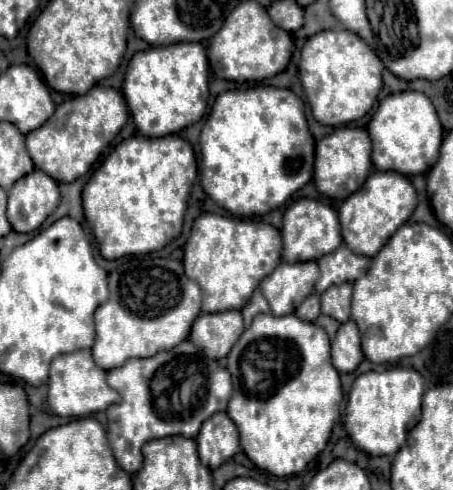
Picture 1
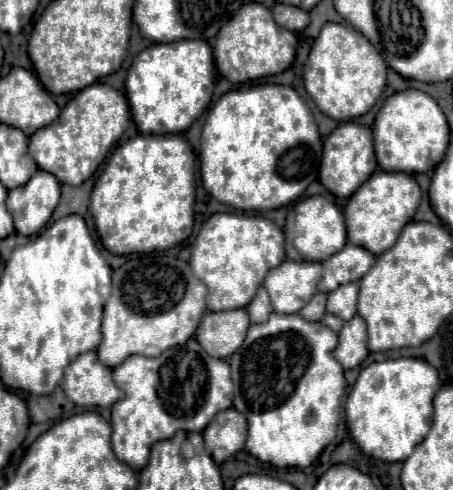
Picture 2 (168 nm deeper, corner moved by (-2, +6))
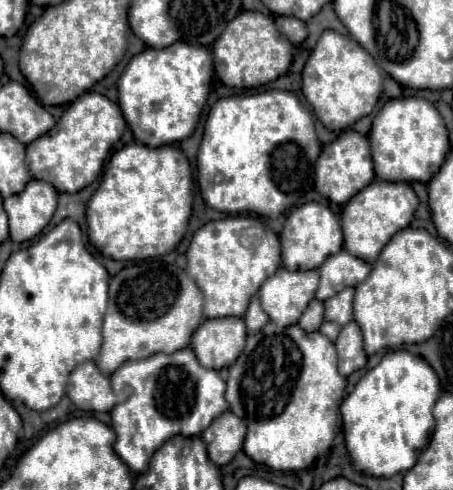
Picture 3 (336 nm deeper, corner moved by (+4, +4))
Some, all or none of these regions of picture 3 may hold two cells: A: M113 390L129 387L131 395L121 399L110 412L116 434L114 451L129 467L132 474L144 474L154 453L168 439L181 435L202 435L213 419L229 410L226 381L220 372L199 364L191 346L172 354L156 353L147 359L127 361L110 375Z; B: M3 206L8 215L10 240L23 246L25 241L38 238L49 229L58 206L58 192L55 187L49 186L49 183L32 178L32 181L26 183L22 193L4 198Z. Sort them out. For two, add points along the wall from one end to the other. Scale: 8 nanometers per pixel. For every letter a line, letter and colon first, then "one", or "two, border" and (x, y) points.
A: one
B: one

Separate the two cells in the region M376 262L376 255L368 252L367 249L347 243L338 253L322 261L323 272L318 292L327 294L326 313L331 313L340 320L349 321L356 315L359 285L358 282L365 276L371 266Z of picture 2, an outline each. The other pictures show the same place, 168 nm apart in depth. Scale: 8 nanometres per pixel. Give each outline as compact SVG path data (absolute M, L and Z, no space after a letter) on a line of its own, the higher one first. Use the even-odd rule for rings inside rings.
M348 242L338 253L322 261L323 272L318 292L328 294L339 285L360 282L375 262L375 254Z
M358 282L339 285L327 294L326 313L331 313L344 322L351 320L357 312L358 292Z

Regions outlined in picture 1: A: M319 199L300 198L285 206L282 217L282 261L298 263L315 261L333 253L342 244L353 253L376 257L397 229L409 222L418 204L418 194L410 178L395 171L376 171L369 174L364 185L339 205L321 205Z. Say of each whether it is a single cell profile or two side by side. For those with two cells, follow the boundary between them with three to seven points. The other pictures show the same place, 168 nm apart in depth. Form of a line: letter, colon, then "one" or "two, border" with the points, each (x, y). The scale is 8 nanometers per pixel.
A: two, border (336, 207), (336, 215), (343, 243)

